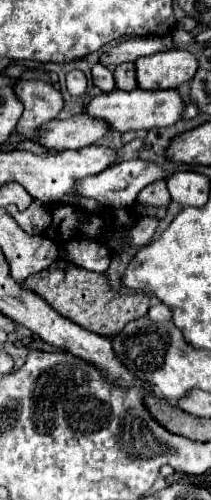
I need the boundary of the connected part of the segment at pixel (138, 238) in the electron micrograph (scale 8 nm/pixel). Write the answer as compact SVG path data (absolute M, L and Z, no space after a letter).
M142 217L142 219L134 225L134 229L128 233L130 245L134 245L134 247L146 245L146 243L152 239L158 223L160 223L158 217Z

